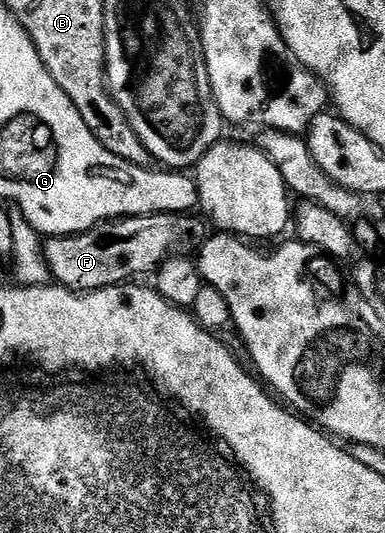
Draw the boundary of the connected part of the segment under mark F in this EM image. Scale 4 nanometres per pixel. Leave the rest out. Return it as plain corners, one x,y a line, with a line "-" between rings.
159,211
124,219
108,218
83,234
54,236
45,243
46,262
53,281
75,292
89,292
127,283
132,276
153,273
169,257
170,248
184,240
194,248
201,247
208,237
207,221
200,214
182,215

